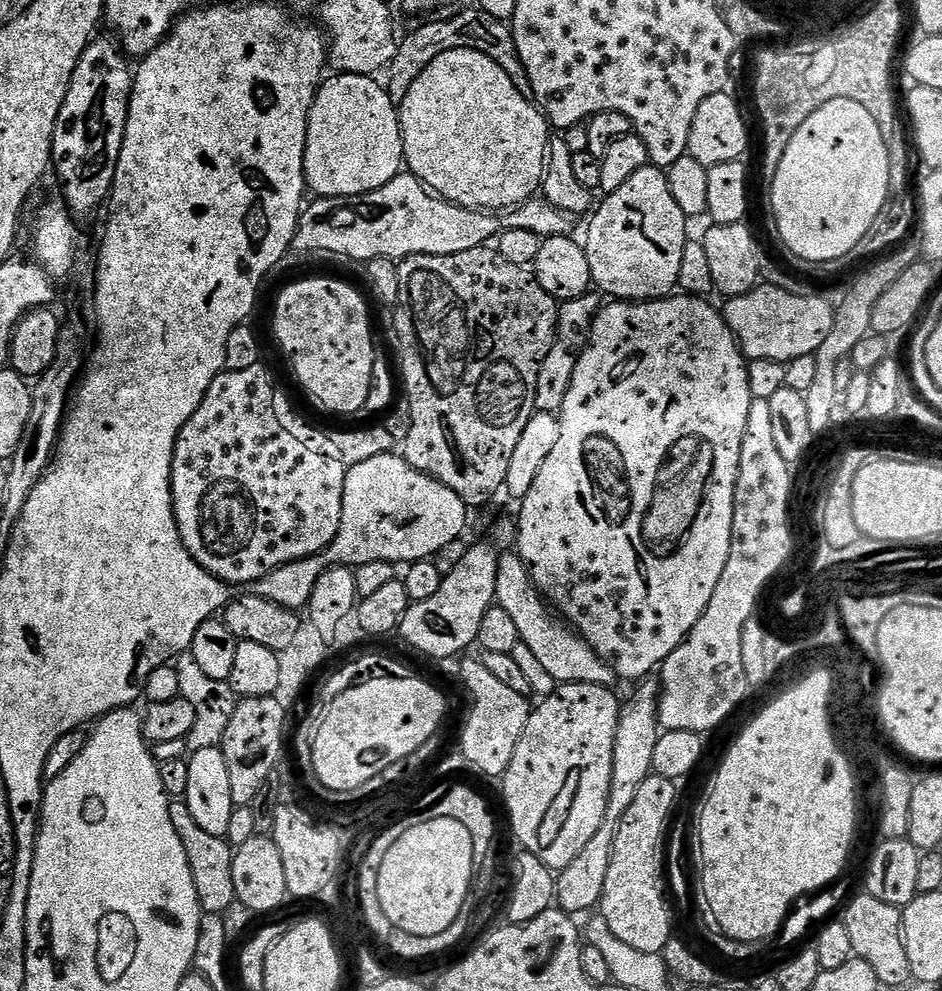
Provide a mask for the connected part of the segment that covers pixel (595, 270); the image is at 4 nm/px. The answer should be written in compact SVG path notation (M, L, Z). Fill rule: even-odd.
M651 166L638 170L623 186L618 186L618 190L607 193L603 199L604 201L601 204L599 201L598 207L591 213L588 237L583 237L582 240L584 252L590 262L593 285L605 297L608 295L608 298L615 298L620 302L662 300L673 295L678 288L682 250L686 250L686 242L690 238L690 220L682 214L678 202L674 202L674 194L670 194L667 171Z

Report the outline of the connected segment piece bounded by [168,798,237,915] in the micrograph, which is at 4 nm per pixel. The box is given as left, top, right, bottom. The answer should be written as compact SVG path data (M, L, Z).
M169 799L170 822L174 822L174 830L178 838L182 838L182 850L186 850L186 862L190 862L190 874L194 874L194 890L198 894L201 913L210 915L228 914L232 904L237 903L234 890L234 849L227 839L215 836L202 830L198 822L194 822L194 814L190 814L187 799Z

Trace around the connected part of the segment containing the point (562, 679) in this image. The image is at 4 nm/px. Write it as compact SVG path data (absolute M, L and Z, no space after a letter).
M501 555L498 559L495 603L502 610L506 610L506 614L510 614L510 618L514 621L514 626L518 626L520 643L530 646L530 651L537 655L538 662L542 662L542 667L550 673L550 678L556 680L557 685L615 685L618 677L611 666L580 637L579 632L557 619L553 609L533 584L528 568L522 563L519 555L511 555Z

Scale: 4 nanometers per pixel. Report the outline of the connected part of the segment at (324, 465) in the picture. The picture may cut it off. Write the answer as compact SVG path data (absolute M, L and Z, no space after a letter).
M257 366L250 370L238 370L237 372L223 371L210 382L210 390L206 390L206 398L202 398L202 406L194 410L190 422L182 426L182 430L176 439L176 449L172 459L172 505L178 522L180 540L190 550L190 554L198 561L210 575L223 580L225 585L237 586L244 584L250 586L258 578L270 574L278 566L286 566L295 560L319 556L324 549L331 546L338 534L338 526L342 522L342 494L346 486L346 474L349 465L342 462L336 453L332 451L331 435L319 432L311 428L298 413L292 409L290 403L277 396L276 384L272 381L270 373L264 366Z

